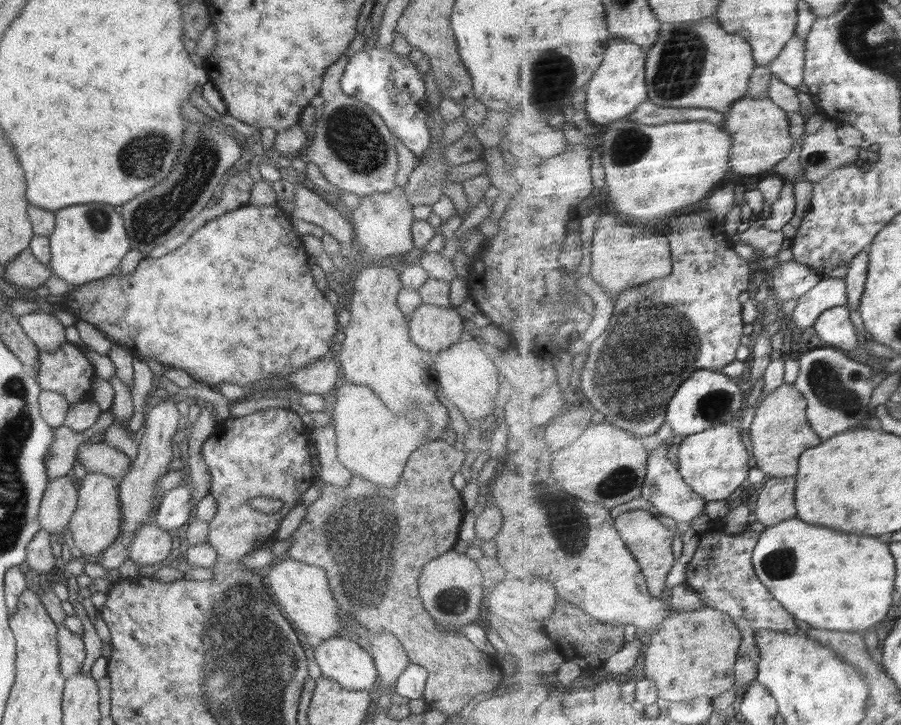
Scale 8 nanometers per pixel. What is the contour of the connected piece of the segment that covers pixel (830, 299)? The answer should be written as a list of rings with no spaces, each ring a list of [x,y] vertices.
[[[844,277],[824,278],[812,291],[799,300],[798,310],[792,316],[792,325],[802,330],[815,326],[823,312],[837,306],[848,306],[850,301],[848,280]]]

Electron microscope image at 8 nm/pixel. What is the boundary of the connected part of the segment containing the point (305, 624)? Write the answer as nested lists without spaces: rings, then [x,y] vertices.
[[[284,557],[264,571],[264,576],[266,584],[270,582],[269,591],[280,606],[280,610],[284,610],[284,616],[292,624],[296,624],[304,634],[316,636],[316,641],[319,641],[344,632],[338,617],[338,603],[330,591],[326,570]]]

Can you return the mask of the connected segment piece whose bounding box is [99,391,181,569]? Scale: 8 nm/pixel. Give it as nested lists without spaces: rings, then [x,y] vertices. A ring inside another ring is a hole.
[[[156,391],[154,401],[147,407],[145,411],[145,426],[140,430],[137,436],[138,454],[133,460],[127,474],[118,482],[119,500],[121,504],[121,515],[124,515],[124,534],[112,542],[111,546],[102,552],[102,561],[100,566],[104,569],[118,569],[122,566],[125,559],[129,558],[129,544],[132,543],[132,537],[138,531],[140,526],[144,525],[144,521],[148,519],[150,511],[152,511],[155,492],[155,483],[166,474],[169,464],[174,458],[172,452],[172,437],[179,430],[179,422],[181,414],[178,413],[176,400],[172,394],[165,394]]]

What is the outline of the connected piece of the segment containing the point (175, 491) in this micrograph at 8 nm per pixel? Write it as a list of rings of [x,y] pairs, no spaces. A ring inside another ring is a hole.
[[[185,484],[168,490],[156,510],[156,525],[162,531],[174,532],[189,522],[192,510],[191,489]]]

